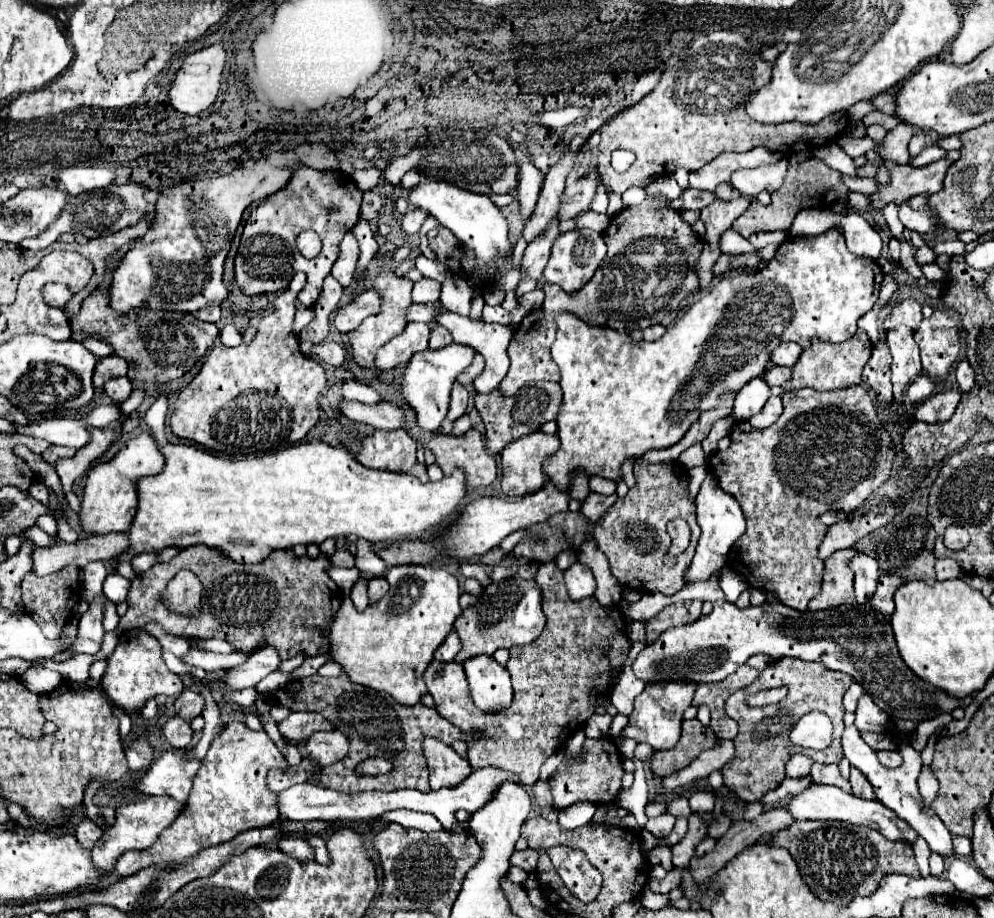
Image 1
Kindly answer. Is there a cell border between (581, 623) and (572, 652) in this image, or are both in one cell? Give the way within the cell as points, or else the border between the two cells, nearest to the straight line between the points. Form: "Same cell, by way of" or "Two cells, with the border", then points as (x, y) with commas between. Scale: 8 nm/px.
Same cell, by way of (571, 624)

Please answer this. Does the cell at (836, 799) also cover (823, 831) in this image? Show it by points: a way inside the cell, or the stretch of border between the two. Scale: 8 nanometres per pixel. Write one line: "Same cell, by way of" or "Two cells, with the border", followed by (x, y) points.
Two cells, with the border (795, 820), (840, 821), (868, 826), (868, 828), (883, 834), (888, 840), (903, 842), (904, 845)

